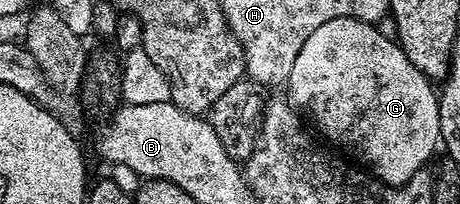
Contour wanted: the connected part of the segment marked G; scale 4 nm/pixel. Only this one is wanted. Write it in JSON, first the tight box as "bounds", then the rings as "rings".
{"bounds":[285,18,440,186],"rings":[[[338,18],[337,20],[329,20],[325,24],[321,24],[321,28],[317,28],[317,32],[313,32],[313,36],[309,36],[309,40],[305,40],[305,44],[301,44],[301,52],[297,52],[297,60],[293,60],[293,72],[289,72],[289,76],[287,77],[285,91],[287,90],[288,95],[286,94],[286,97],[289,99],[292,107],[298,108],[304,115],[307,113],[315,121],[316,127],[314,126],[314,129],[320,135],[323,133],[324,136],[322,135],[322,137],[328,143],[331,141],[336,142],[339,146],[344,146],[359,161],[356,163],[366,167],[374,177],[378,178],[386,186],[404,186],[414,174],[418,174],[420,170],[428,165],[427,161],[430,160],[431,153],[435,150],[435,145],[437,147],[440,145],[439,99],[436,87],[431,87],[434,86],[432,79],[426,78],[411,63],[409,56],[394,37],[386,38],[379,29],[378,25],[370,22],[362,22],[356,18]]]}

